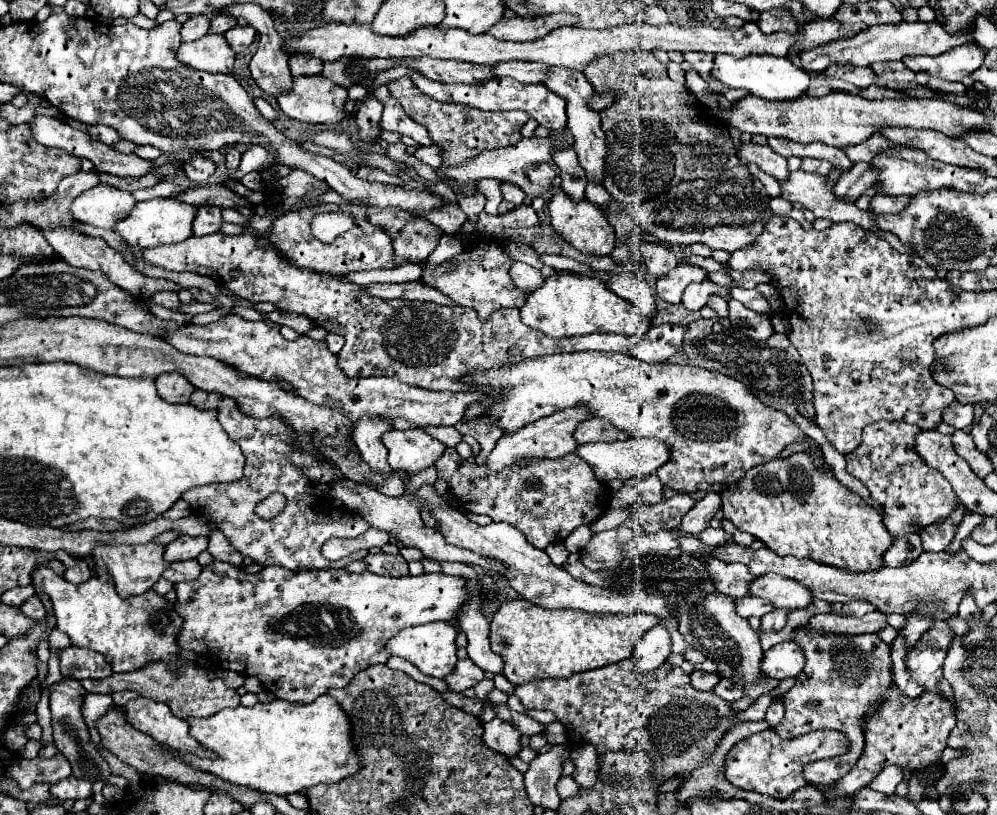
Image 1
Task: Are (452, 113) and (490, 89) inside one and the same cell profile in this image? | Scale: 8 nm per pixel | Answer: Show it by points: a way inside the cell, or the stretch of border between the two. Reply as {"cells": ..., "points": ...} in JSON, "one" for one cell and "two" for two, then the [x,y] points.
{"cells":"two","points":[[409,77],[411,82],[414,82],[415,86],[424,95],[437,99],[439,102],[464,104],[484,111],[524,110],[530,117]]}

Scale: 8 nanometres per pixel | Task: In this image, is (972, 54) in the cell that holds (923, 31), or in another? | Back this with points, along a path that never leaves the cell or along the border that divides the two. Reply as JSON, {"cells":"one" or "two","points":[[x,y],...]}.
{"cells":"two","points":[[902,61],[905,56],[910,55],[940,56],[945,52],[951,51],[953,48],[974,42]]}

